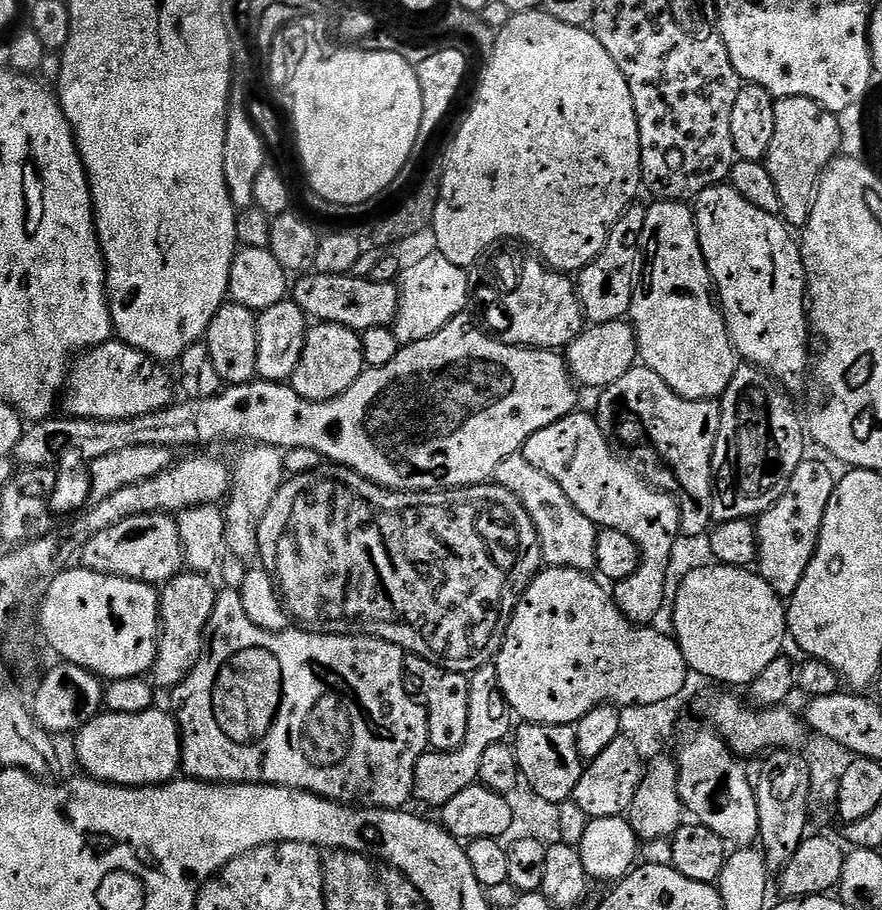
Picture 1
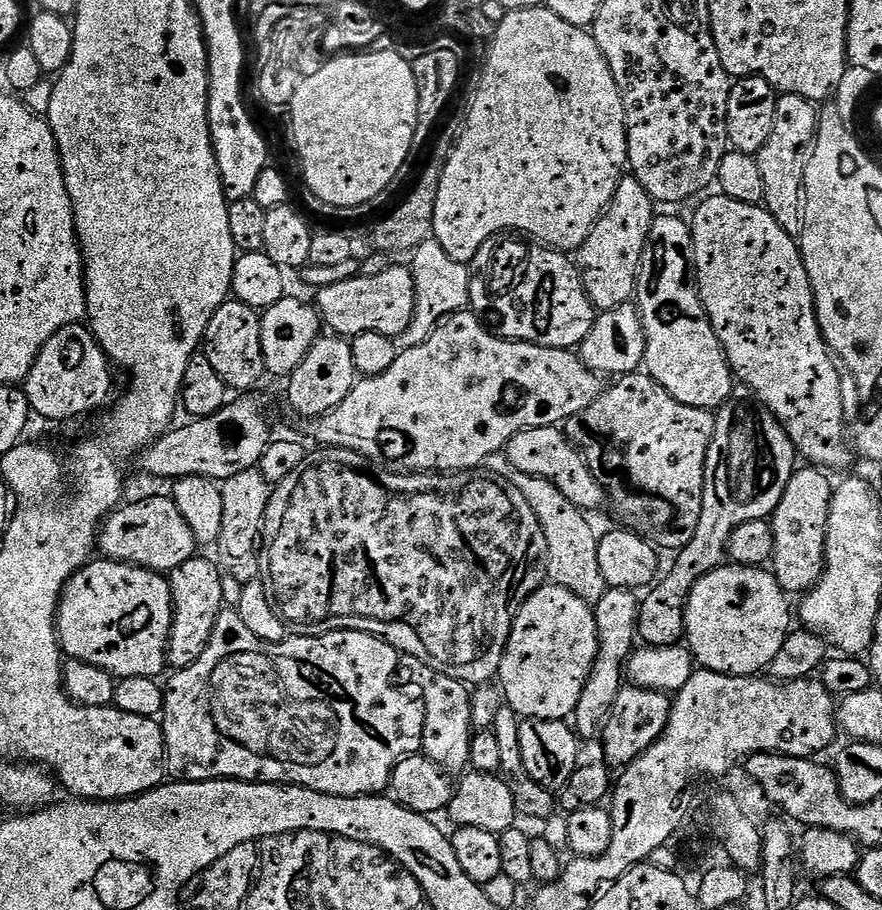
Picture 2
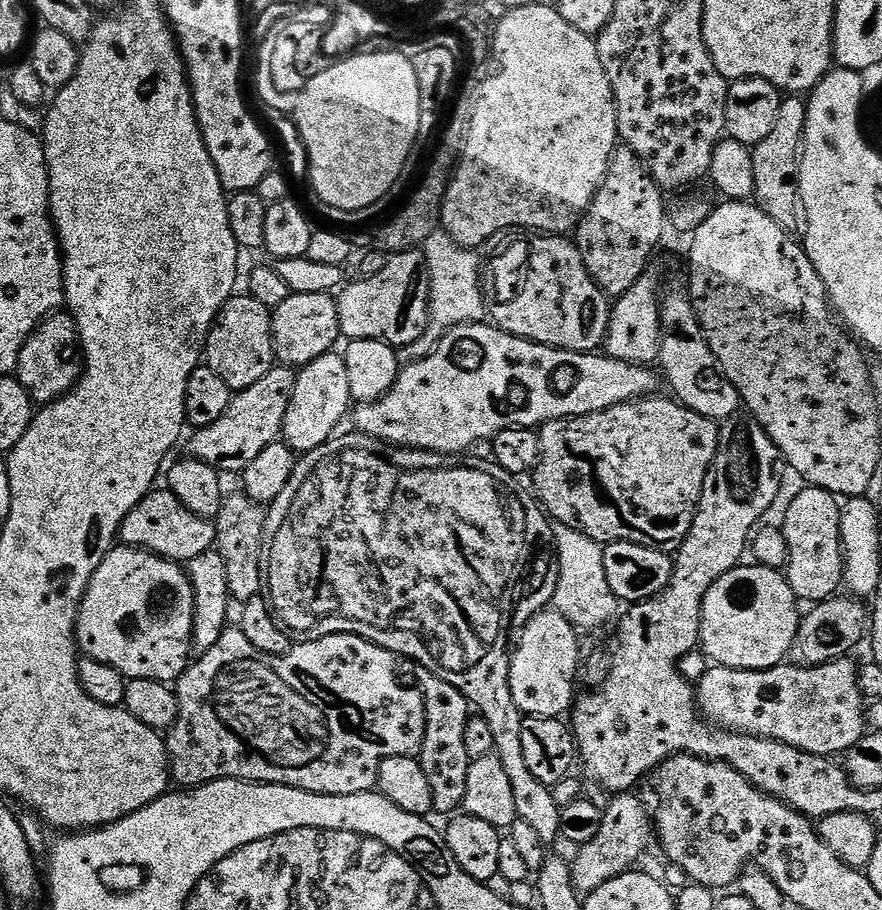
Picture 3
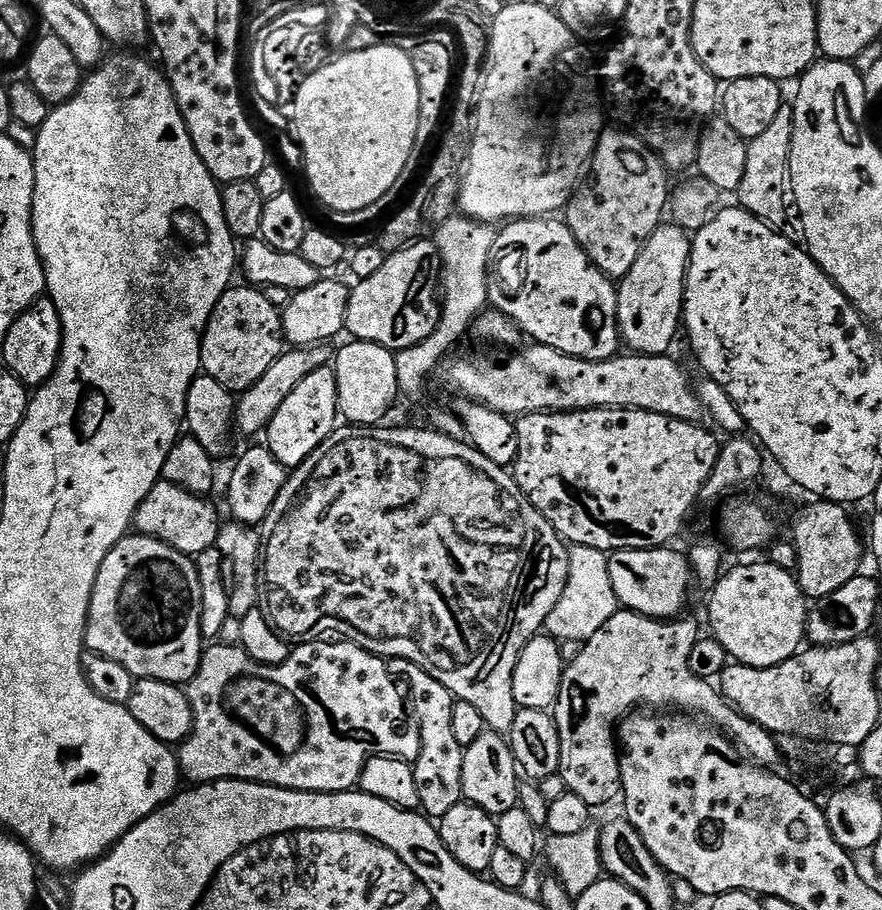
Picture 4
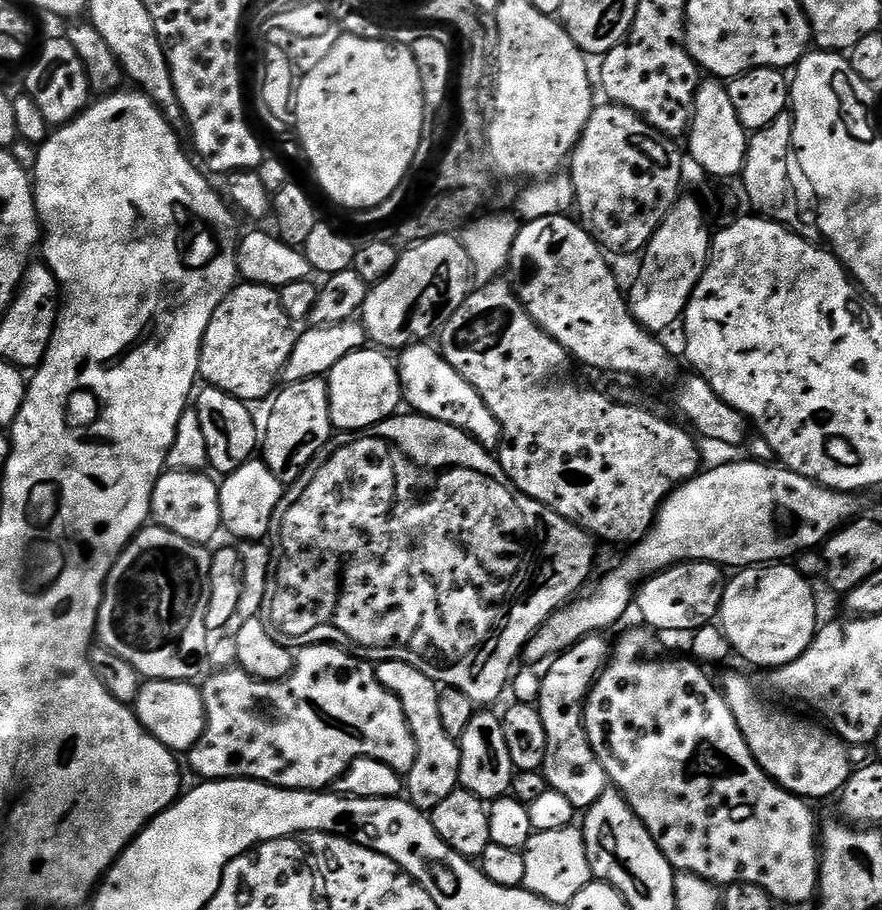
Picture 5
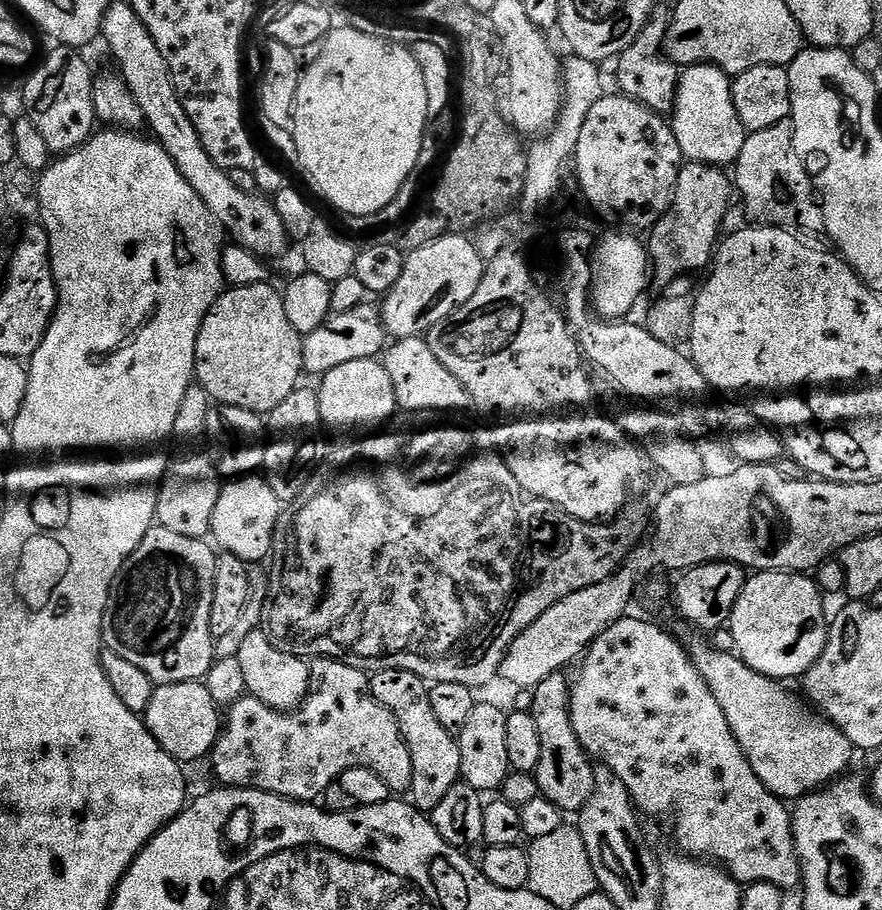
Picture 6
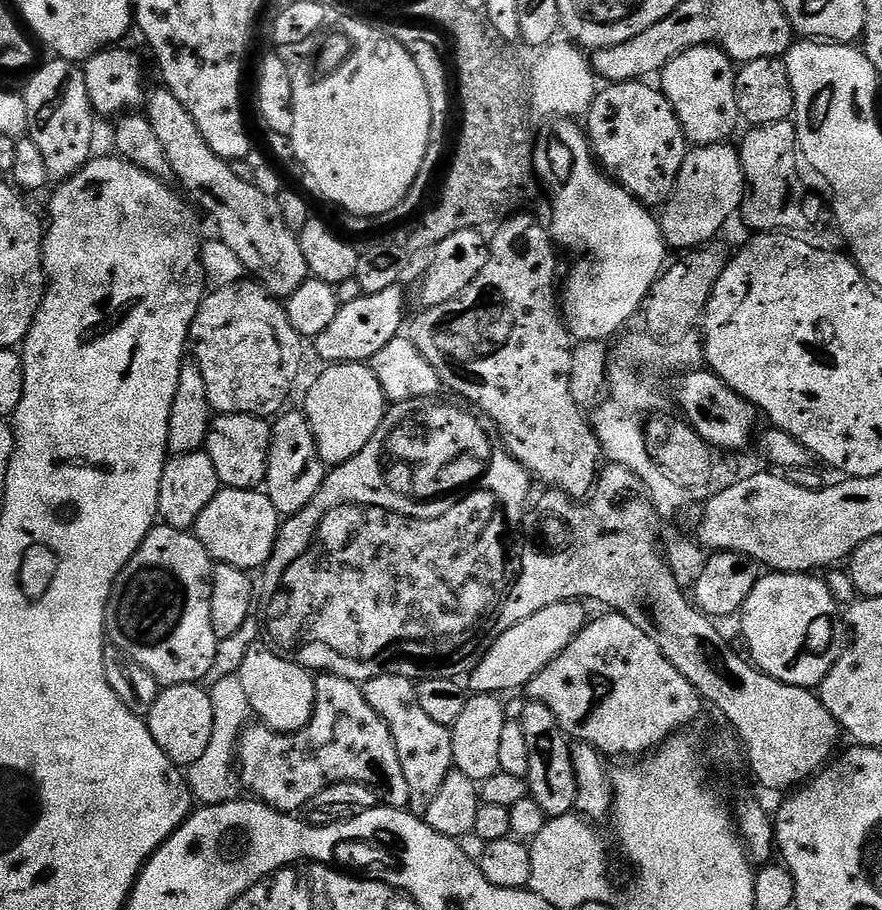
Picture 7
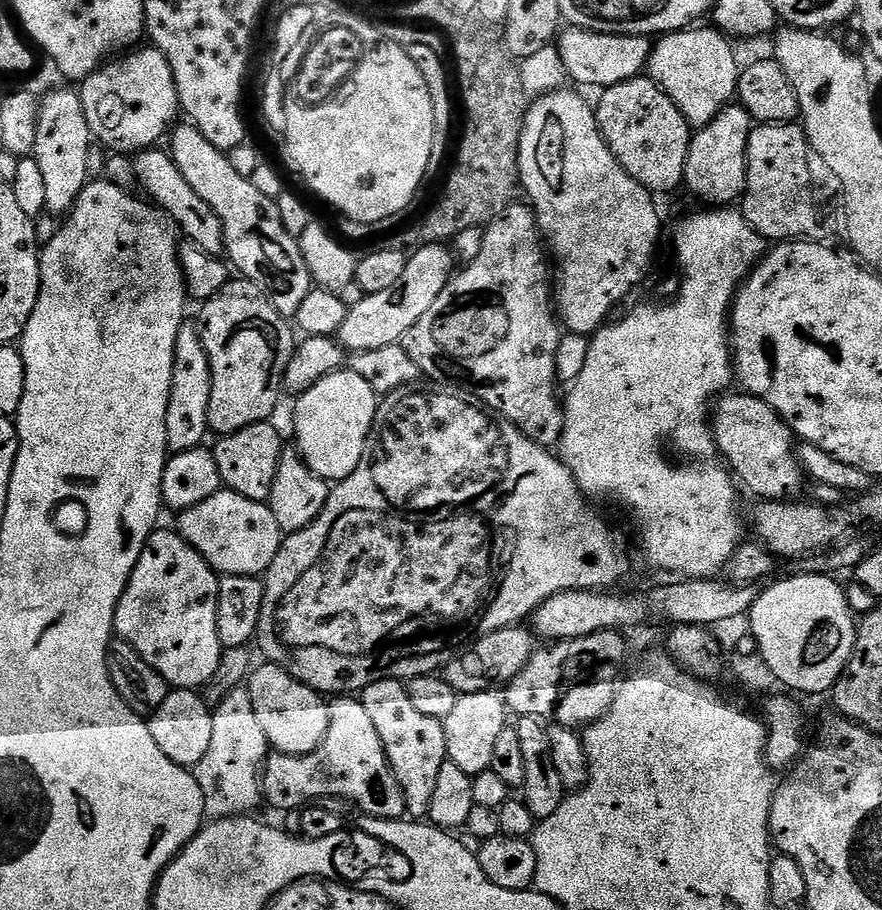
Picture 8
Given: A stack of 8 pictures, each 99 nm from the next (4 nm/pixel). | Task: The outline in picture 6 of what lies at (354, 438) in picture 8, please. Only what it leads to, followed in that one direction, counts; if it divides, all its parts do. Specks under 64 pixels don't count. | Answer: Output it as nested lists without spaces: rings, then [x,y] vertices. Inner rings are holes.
[[[379,359],[346,362],[342,366],[334,366],[334,370],[327,372],[319,384],[320,419],[331,431],[332,428],[336,432],[352,432],[355,428],[372,428],[375,424],[390,419],[392,415],[397,415],[394,382],[390,382],[390,374],[386,374],[383,363]]]

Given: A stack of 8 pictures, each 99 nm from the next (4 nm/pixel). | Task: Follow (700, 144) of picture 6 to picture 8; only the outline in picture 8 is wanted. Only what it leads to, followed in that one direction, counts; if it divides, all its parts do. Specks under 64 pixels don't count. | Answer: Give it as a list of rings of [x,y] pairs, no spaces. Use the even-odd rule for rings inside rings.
[[[689,26],[679,32],[661,35],[652,45],[647,75],[682,110],[693,129],[707,126],[711,120],[733,103],[736,83],[740,81],[741,61],[736,61],[733,41],[715,27]]]

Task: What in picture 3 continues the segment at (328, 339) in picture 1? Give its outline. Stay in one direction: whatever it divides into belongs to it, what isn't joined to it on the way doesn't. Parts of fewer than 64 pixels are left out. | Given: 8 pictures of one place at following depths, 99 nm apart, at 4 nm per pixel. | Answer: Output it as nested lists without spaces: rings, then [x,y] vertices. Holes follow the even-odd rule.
[[[333,350],[322,354],[322,358],[314,358],[314,362],[299,369],[296,385],[290,398],[290,406],[286,406],[283,443],[297,454],[318,450],[318,446],[332,439],[339,429],[336,427],[343,422],[348,407],[350,412],[353,404],[350,394],[350,374],[346,374],[346,362],[343,355]]]

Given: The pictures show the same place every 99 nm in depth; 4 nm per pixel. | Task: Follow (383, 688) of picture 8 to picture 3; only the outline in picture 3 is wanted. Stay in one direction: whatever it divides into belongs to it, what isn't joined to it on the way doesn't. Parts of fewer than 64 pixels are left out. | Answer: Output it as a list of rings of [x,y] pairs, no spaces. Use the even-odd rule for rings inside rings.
[[[412,664],[412,676],[424,696],[426,710],[426,734],[420,747],[419,762],[430,782],[433,809],[438,813],[456,814],[463,809],[466,798],[466,774],[470,763],[466,754],[466,722],[470,715],[470,705],[457,688],[438,678],[426,666]]]

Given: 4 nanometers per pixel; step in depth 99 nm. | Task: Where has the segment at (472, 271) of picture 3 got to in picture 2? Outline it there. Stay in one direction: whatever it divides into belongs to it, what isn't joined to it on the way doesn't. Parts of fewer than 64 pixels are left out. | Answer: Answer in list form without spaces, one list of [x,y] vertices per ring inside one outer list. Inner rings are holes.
[[[435,238],[420,244],[413,252],[411,260],[410,267],[416,288],[415,318],[402,335],[393,337],[398,354],[426,342],[437,325],[453,313],[463,311],[469,305],[467,302],[470,298],[469,267],[454,262]]]

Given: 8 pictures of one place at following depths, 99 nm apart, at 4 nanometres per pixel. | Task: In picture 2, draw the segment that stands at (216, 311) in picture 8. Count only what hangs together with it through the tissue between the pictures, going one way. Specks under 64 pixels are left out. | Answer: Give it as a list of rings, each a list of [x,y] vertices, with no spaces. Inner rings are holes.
[[[235,298],[224,301],[223,306],[210,318],[210,326],[204,335],[202,355],[210,358],[210,366],[218,373],[218,378],[226,382],[233,393],[244,394],[260,379],[265,379],[264,359],[262,358],[261,313]]]

